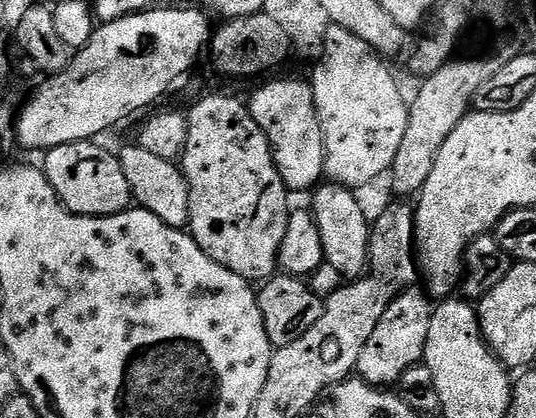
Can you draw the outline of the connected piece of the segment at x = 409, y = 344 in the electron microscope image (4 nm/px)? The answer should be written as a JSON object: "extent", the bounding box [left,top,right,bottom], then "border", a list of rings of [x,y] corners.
{"extent":[356,287,431,387],"border":[[[410,287],[399,294],[387,311],[383,311],[383,319],[375,323],[375,331],[371,331],[367,343],[363,343],[356,376],[369,385],[393,387],[408,368],[422,364],[425,360],[430,312],[431,298],[424,288]]]}

